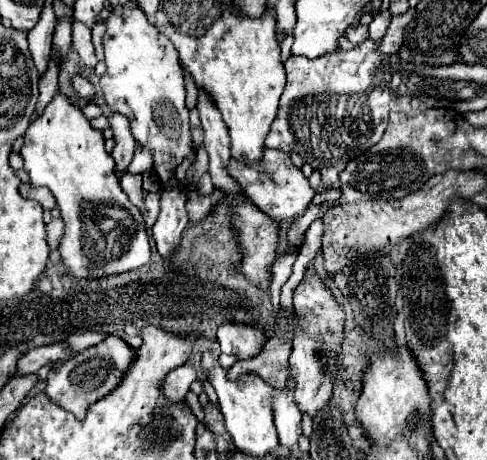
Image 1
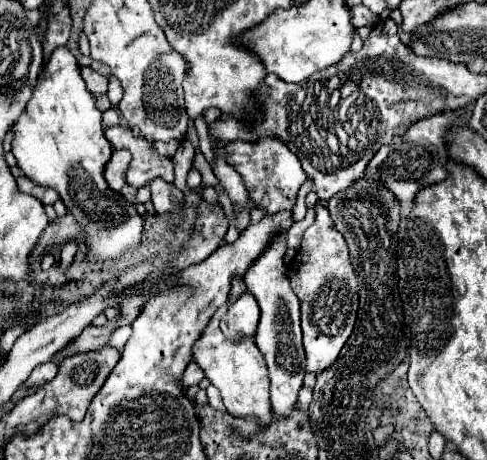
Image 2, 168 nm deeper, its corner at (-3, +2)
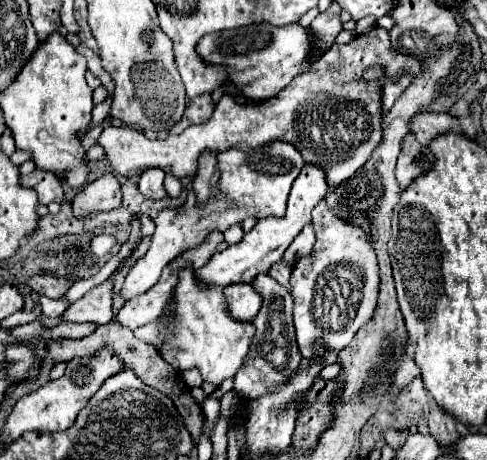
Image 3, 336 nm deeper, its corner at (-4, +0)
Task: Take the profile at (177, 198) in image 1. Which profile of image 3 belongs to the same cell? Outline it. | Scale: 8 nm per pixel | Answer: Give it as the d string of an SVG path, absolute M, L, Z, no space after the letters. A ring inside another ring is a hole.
M148 169L148 171L144 171L144 175L140 177L140 181L138 181L138 189L140 189L140 193L144 195L144 197L148 197L148 199L166 199L168 197L168 193L166 193L166 189L164 189L164 171L160 171L160 169Z

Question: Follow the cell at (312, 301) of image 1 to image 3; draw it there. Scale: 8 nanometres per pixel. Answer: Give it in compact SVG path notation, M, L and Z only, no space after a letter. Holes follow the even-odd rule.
M324 201L314 207L312 223L316 229L316 245L294 265L290 275L296 341L300 355L310 361L320 349L326 353L340 351L352 341L356 331L368 317L372 317L376 307L376 287L380 283L376 255L372 255L364 231L334 217Z

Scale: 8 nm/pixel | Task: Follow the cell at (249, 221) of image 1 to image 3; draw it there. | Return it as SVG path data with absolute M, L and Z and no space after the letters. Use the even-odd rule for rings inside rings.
M266 273L256 275L252 287L262 297L262 309L252 321L252 325L256 327L256 335L252 341L252 355L248 355L248 363L244 363L240 375L236 375L234 381L234 391L248 399L274 393L278 387L286 385L302 365L302 357L296 343L296 327L292 321L294 311L292 295L288 293L286 287L282 287L276 279L272 279Z

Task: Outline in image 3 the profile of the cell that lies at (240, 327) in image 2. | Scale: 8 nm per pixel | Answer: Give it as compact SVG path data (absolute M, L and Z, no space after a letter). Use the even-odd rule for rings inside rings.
M250 283L226 287L224 297L226 297L226 313L236 321L250 323L260 311L260 295L256 295Z

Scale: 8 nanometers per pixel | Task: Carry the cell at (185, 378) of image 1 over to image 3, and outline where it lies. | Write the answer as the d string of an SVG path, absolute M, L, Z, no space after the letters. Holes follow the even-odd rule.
M196 367L182 371L180 377L184 379L184 383L186 383L188 387L198 387L198 385L202 385L202 377L200 377L200 373L196 371Z

